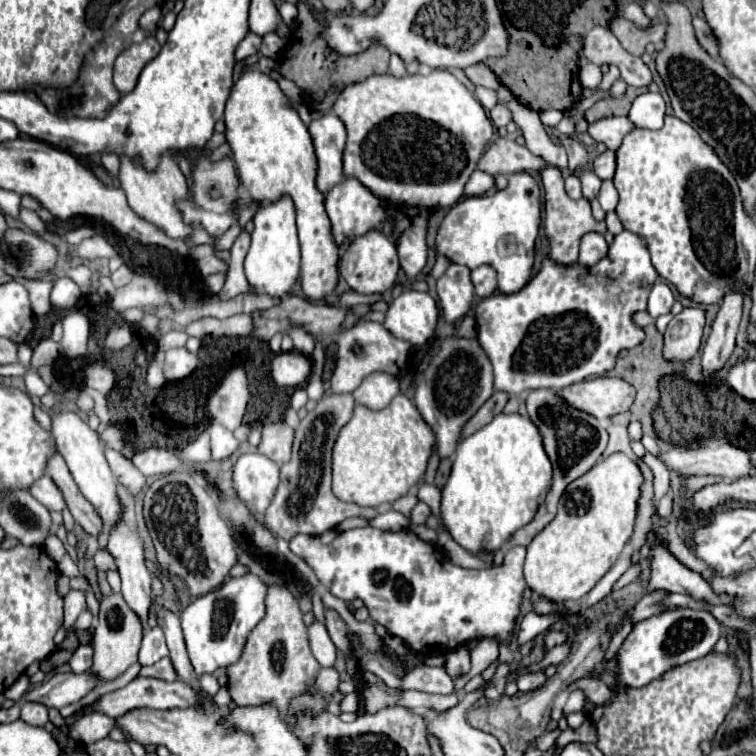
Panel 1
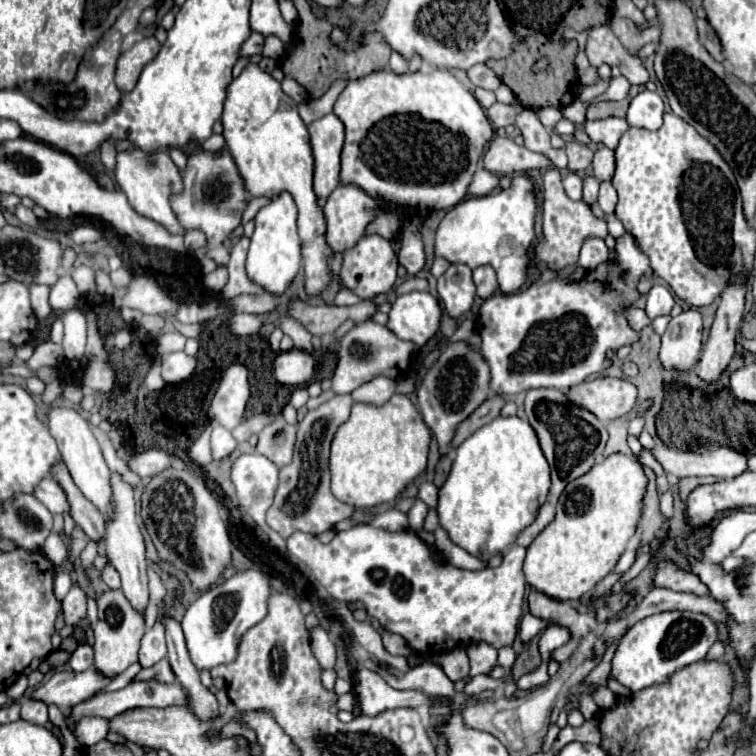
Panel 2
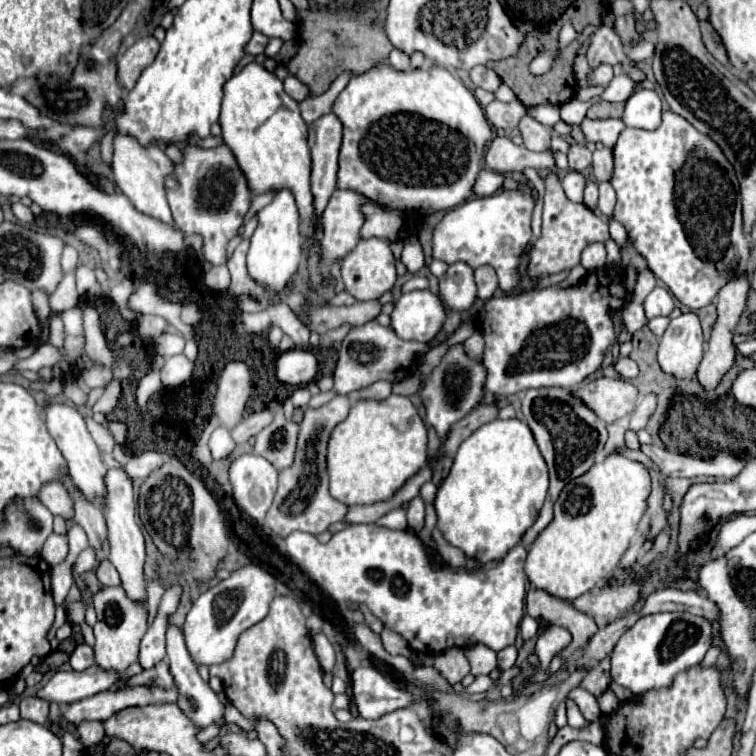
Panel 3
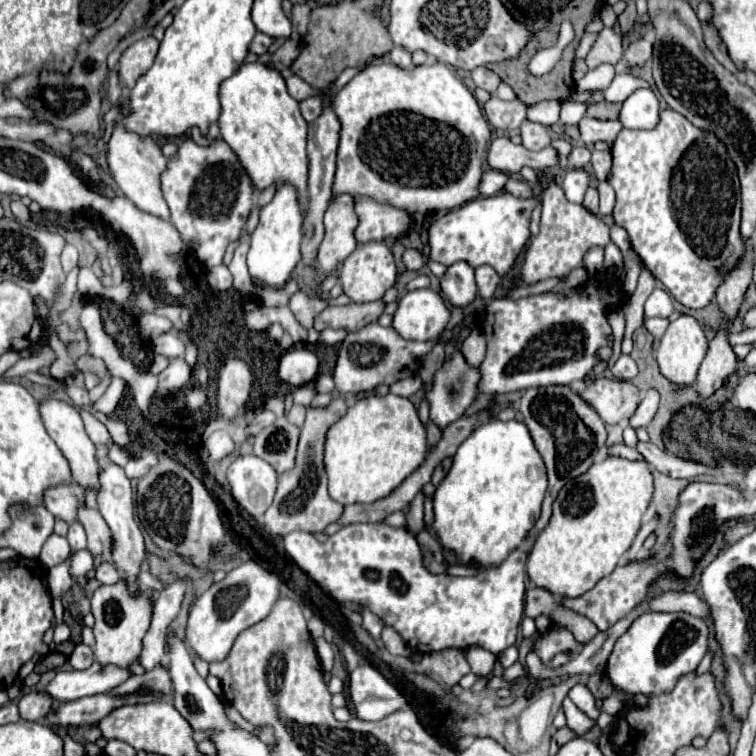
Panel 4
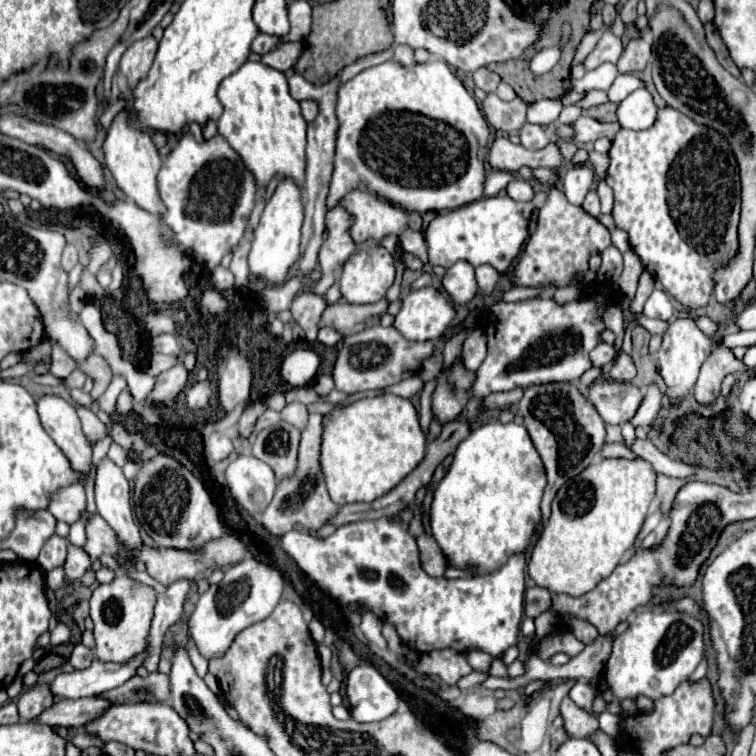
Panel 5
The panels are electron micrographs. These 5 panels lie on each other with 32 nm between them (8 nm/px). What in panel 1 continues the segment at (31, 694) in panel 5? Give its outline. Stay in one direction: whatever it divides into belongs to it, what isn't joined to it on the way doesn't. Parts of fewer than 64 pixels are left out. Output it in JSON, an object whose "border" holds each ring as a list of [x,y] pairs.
{"border":[[[24,702],[20,720],[32,724],[32,726],[46,726],[48,724],[48,708],[44,704],[36,702]]]}

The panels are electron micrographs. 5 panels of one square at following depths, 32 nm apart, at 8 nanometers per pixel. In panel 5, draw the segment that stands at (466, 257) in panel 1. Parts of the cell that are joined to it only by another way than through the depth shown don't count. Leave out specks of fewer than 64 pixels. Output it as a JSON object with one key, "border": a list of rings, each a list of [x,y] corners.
{"border":[[[502,194],[494,198],[476,200],[442,216],[436,216],[426,230],[430,264],[440,264],[444,268],[450,268],[454,262],[466,260],[472,266],[490,264],[500,274],[508,272],[514,258],[522,252],[524,242],[530,236],[528,222],[532,210],[534,202],[518,202],[512,200],[508,194]]]}

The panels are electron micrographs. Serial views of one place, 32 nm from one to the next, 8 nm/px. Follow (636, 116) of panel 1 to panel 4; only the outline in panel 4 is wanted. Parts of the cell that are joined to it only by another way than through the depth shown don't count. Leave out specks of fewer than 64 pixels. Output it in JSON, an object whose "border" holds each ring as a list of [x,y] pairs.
{"border":[[[636,90],[626,98],[620,112],[624,128],[656,128],[660,122],[660,102],[652,90]]]}

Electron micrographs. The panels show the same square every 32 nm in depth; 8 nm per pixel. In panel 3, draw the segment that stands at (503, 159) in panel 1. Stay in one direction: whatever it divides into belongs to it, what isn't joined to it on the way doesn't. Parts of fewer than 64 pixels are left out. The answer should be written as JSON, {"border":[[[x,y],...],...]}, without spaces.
{"border":[[[494,138],[484,160],[488,170],[500,174],[522,172],[524,168],[550,170],[554,166],[554,158],[550,152],[530,152],[524,146],[516,146],[510,138]]]}

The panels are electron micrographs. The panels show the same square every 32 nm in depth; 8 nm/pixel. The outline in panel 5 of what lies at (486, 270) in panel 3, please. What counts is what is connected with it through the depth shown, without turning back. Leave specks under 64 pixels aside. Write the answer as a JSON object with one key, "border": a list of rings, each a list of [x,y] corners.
{"border":[[[484,264],[484,266],[476,268],[476,282],[478,282],[478,288],[484,296],[490,296],[494,292],[498,280],[500,280],[500,274],[492,266]]]}

